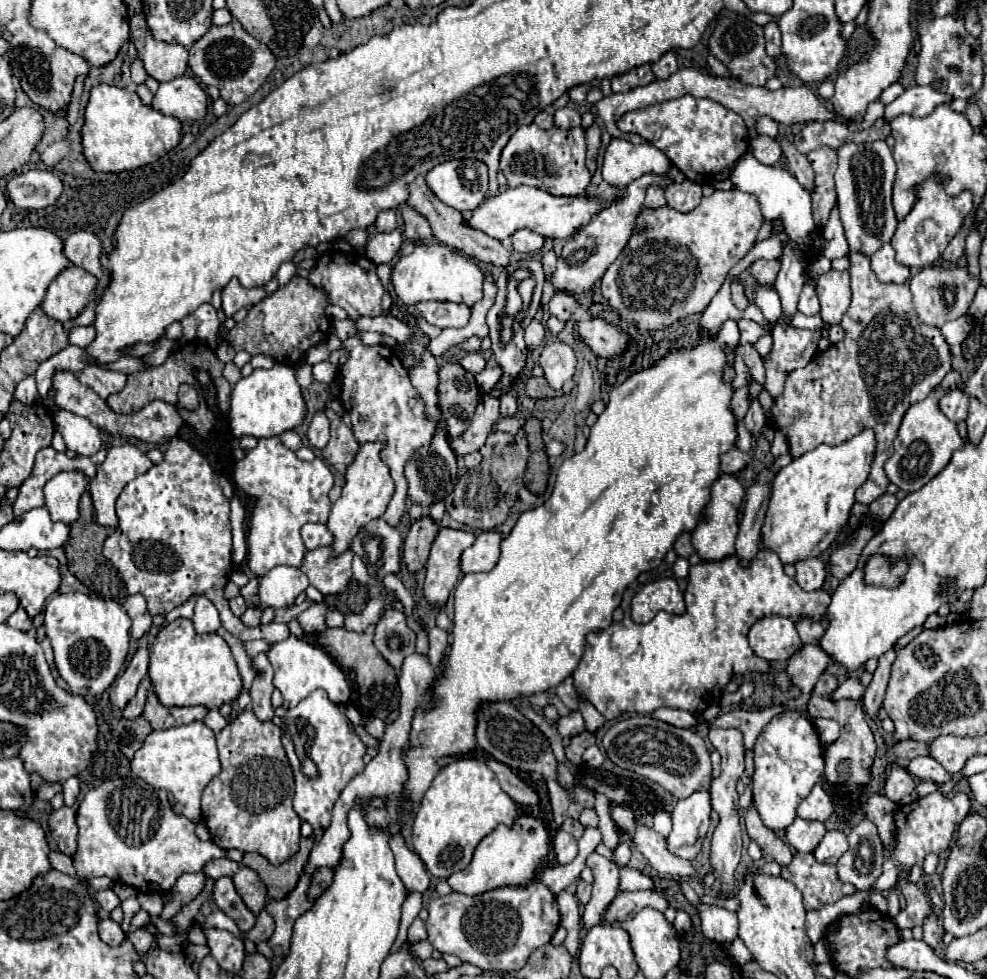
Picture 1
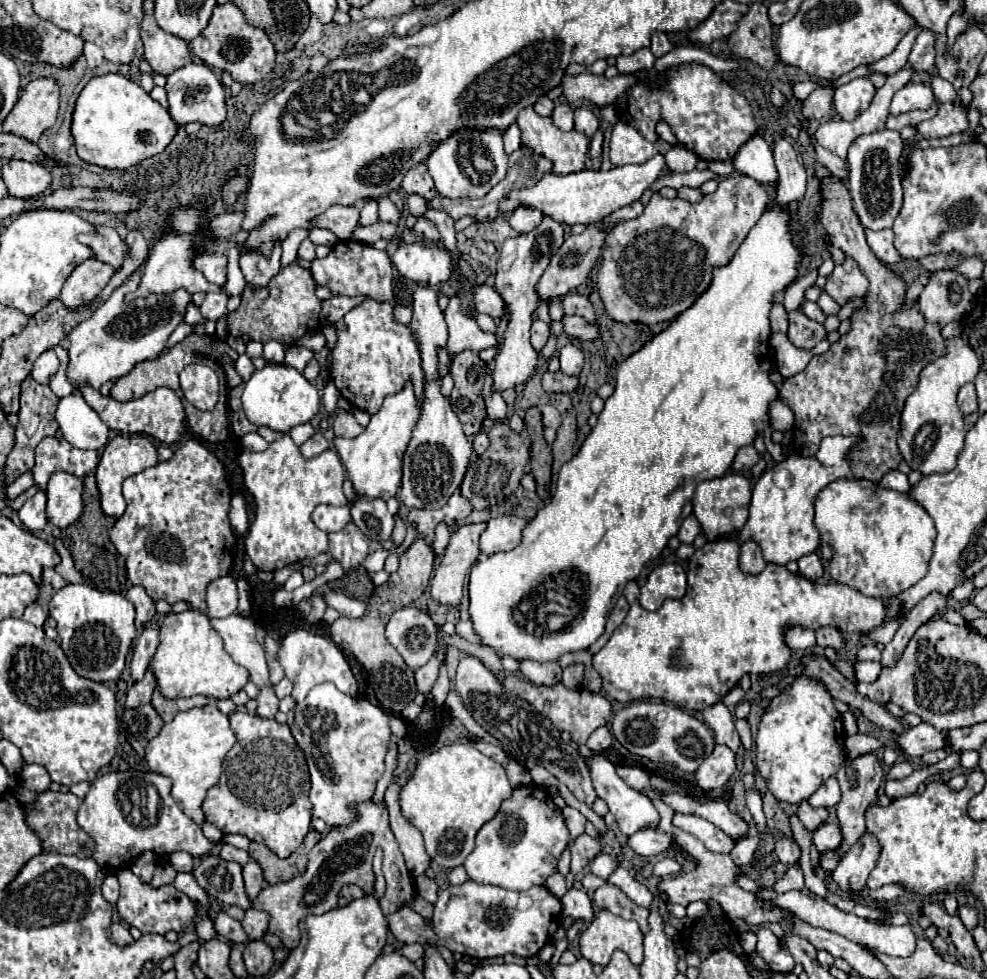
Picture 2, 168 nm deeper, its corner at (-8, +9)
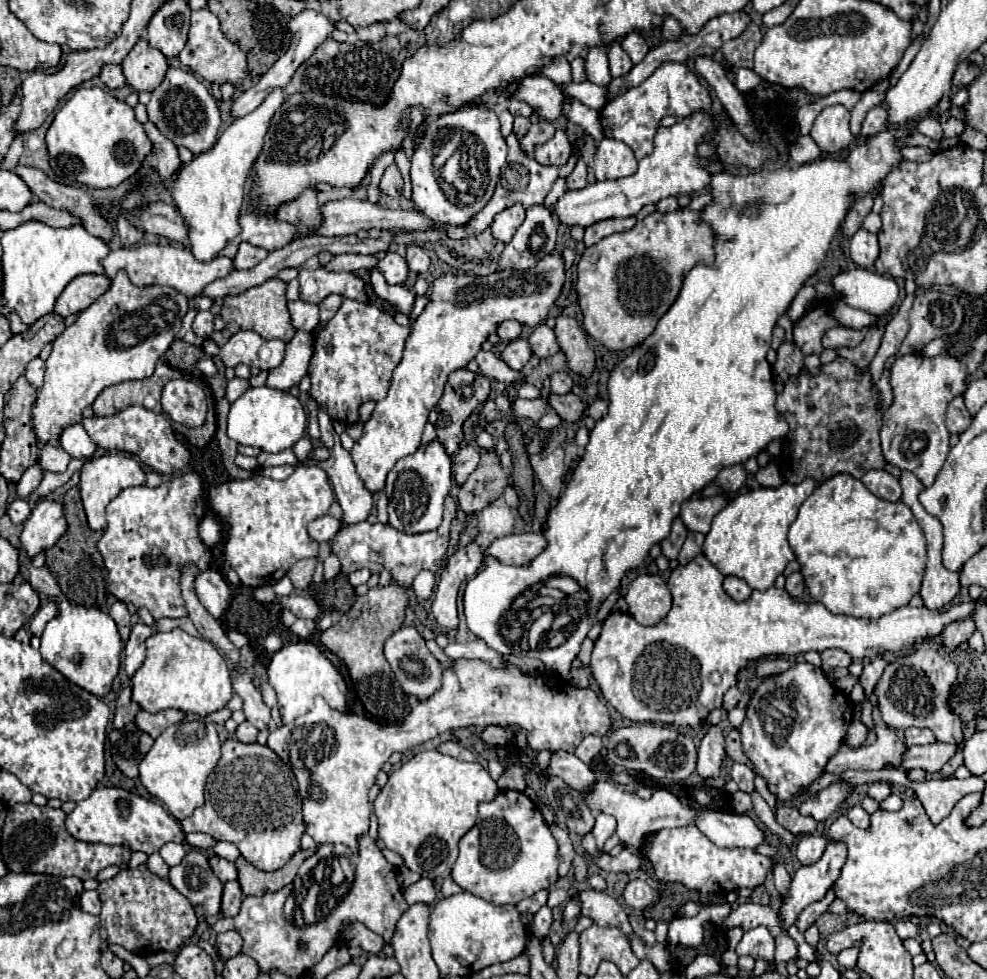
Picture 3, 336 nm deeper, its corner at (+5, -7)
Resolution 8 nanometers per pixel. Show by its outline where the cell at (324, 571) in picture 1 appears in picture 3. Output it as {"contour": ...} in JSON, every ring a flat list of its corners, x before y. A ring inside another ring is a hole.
{"contour":[[446,496,444,520,432,532,406,534,406,532,400,532,400,530,396,530,392,526,370,524,370,522,362,522,362,524,354,524,354,526,344,526,332,538,332,554,338,556,344,574,356,572,360,568,368,568,370,560,374,556,374,572,380,572,380,570,388,568,392,572,392,580,396,584,400,584,404,588,410,588,414,576,420,570,426,568,426,570,436,574,442,568,442,560,444,560,444,554,448,550,448,540,450,540,450,524,452,524,454,516,456,516,456,502,450,496]]}

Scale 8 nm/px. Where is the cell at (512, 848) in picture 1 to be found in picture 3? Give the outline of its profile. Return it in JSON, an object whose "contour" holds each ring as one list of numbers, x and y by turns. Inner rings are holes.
{"contour":[[502,790,492,802,480,804,478,812,476,826,460,840,460,856,452,868,452,878,464,892,480,896,492,904,518,904,538,890,550,888,558,880,558,844,540,808,524,792]]}

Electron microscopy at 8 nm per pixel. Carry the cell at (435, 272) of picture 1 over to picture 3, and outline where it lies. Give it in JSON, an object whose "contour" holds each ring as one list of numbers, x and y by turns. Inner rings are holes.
{"contour":[[386,252,386,256,378,262,378,270,386,278,388,284,404,284,408,278,408,264,398,252]]}

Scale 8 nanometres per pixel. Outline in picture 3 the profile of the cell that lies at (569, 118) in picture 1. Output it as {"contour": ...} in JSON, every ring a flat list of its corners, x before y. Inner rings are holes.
{"contour":[[540,120,538,124,532,124,532,128,528,130,526,136,520,138,520,146,522,146,522,150,524,150,526,154,530,154,530,148,534,148,536,144,548,142,548,140,554,136,554,132,556,132,556,128,554,128,552,122]]}

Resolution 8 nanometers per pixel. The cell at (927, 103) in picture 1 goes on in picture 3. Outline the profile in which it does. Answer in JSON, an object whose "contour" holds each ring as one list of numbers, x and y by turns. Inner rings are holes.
{"contour":[[876,106,868,112,864,124,862,124,862,136,868,138,868,136,876,136,878,132,886,130,888,126,888,110,884,106]]}

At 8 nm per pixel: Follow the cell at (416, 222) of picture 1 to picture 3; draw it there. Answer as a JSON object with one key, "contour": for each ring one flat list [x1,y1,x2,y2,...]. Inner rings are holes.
{"contour":[[406,246,406,262,408,262,408,268,418,274,424,274,430,266,430,258,426,250,420,246]]}

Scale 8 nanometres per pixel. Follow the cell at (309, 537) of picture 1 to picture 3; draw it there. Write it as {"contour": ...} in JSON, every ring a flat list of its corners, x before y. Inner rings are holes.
{"contour":[[322,516,316,518,308,524,308,534,316,540,316,542,328,542,336,536,336,532,342,528,342,522,332,518,332,516]]}

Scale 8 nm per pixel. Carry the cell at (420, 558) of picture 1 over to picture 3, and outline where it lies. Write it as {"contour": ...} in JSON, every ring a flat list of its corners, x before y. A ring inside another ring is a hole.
{"contour":[[390,582,388,586,374,586,368,590,368,594,358,596,350,612,346,612,338,624,322,632,320,638,320,642,348,666,358,698,362,700,370,716,382,724,402,724,410,712,408,698,382,654,382,644,386,636,402,626,406,606,408,590,404,586,396,582]]}

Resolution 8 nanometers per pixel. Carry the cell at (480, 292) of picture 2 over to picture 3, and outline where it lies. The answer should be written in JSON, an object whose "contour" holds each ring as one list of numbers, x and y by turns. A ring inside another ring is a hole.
{"contour":[[504,320,502,324,498,324,496,328,496,334,500,336,502,342,510,342,514,338,518,338,522,332,522,326,516,322,516,320]]}

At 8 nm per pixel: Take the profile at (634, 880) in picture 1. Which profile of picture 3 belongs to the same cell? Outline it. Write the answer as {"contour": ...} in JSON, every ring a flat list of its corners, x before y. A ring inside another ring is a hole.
{"contour":[[556,888,556,890,552,890,552,892,550,892,550,896,548,896,548,906,550,906,550,908,560,906,560,904,564,904,568,898,570,898,570,894,568,894,566,890]]}

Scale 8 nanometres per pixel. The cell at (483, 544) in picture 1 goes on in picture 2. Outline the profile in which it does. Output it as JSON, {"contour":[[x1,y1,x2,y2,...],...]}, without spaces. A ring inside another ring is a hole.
{"contour":[[499,516,487,522,487,530,481,534,481,552,495,554,515,548,523,538,523,528,529,520,517,516]]}

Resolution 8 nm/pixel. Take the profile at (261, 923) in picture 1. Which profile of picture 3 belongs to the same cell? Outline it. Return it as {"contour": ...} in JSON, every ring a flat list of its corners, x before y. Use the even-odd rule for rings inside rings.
{"contour":[[228,930,228,932,222,932,216,936,216,944,218,952,228,960,228,958,234,958,236,954,240,954,242,950,242,936,236,932,236,930]]}

